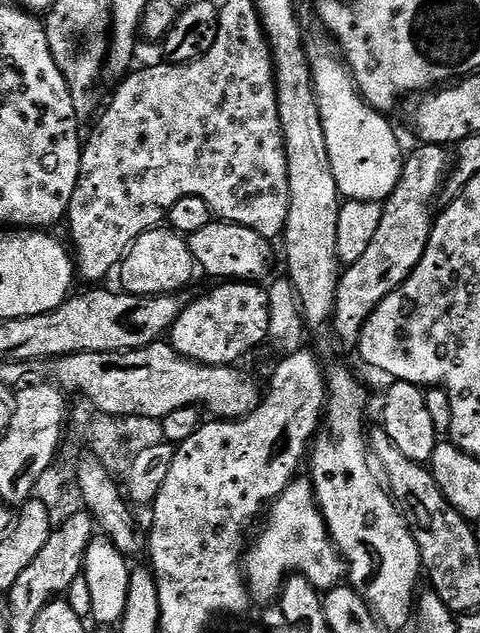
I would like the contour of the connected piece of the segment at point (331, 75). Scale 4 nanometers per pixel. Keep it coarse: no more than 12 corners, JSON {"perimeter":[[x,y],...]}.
{"perimeter":[[335,43],[307,45],[334,182],[383,202],[405,153]]}

